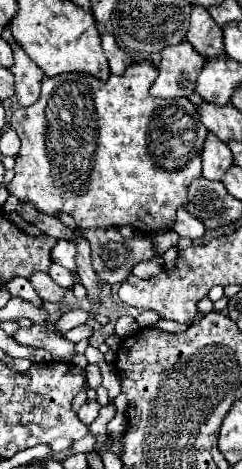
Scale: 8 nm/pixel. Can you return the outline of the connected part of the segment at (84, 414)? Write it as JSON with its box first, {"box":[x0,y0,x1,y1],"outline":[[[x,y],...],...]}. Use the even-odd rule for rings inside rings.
{"box":[77,400,99,426],"outline":[[[93,400],[93,402],[85,402],[81,408],[79,408],[79,412],[77,412],[77,416],[79,416],[79,420],[83,422],[83,424],[87,424],[87,426],[91,426],[91,422],[97,418],[97,414],[99,414],[99,404]]]}

